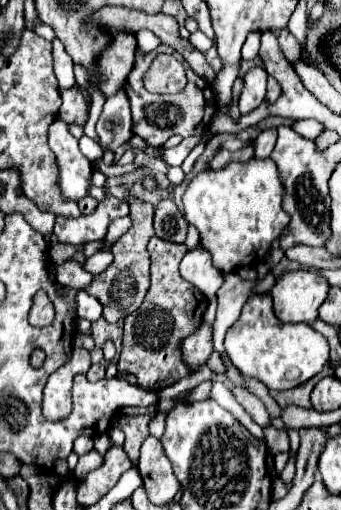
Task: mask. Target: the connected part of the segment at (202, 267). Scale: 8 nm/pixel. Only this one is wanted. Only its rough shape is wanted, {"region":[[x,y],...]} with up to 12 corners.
{"region":[[198,244],[180,262],[180,274],[208,298],[204,320],[216,318],[222,274]]}

